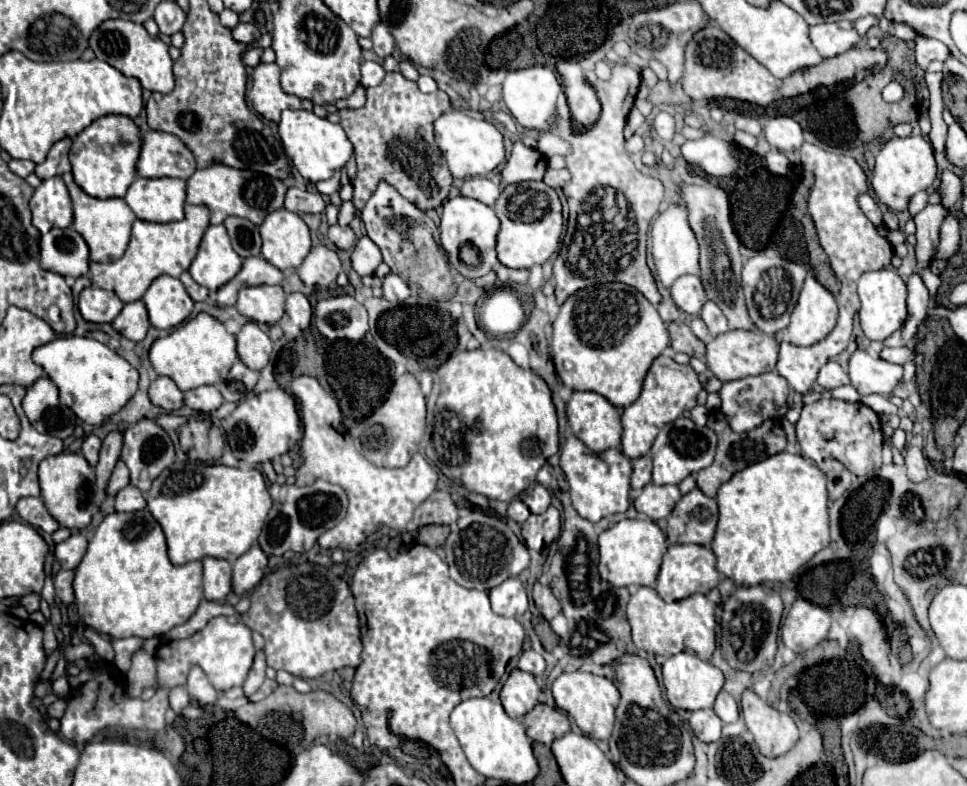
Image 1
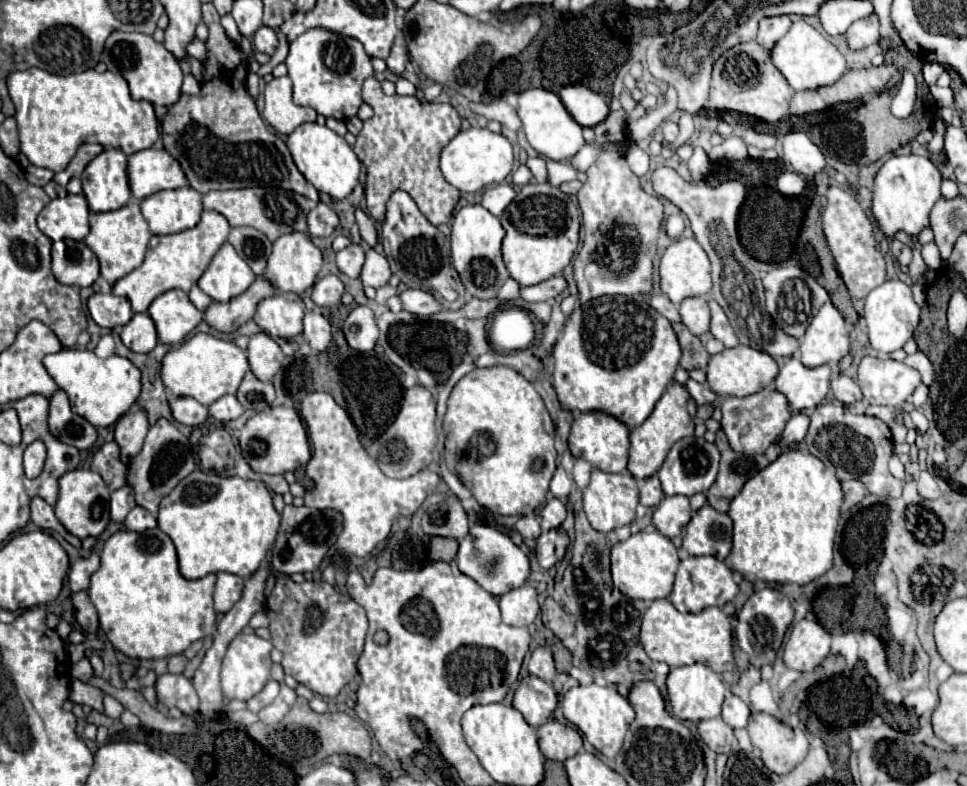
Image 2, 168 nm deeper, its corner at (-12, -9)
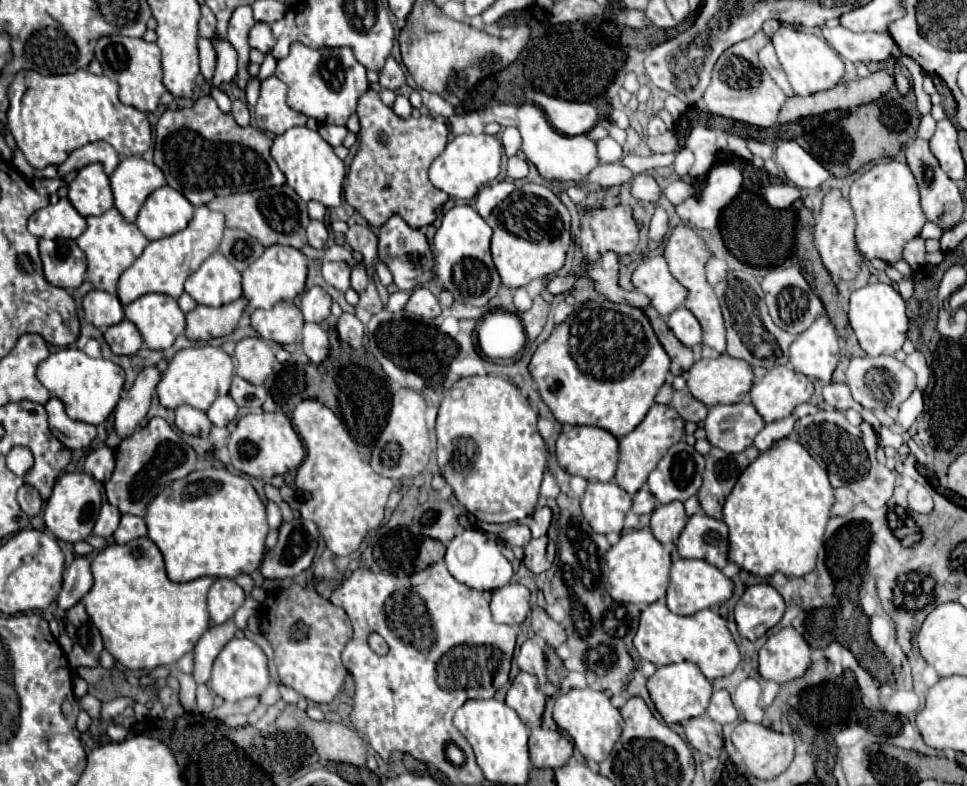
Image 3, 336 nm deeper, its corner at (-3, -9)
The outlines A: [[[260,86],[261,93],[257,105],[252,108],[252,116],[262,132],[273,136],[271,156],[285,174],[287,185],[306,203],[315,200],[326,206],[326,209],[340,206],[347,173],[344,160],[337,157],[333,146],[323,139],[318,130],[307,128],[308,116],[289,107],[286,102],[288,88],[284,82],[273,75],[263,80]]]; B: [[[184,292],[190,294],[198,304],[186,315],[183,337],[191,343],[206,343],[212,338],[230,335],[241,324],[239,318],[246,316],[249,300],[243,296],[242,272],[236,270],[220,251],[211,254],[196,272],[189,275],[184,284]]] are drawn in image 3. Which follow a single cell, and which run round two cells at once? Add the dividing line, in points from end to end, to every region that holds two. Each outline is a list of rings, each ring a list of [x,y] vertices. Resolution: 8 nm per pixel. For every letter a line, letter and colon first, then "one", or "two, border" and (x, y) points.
A: two, border (305, 125), (294, 125), (282, 133), (273, 136)
B: two, border (242, 295), (233, 301), (217, 306), (202, 303), (198, 305)

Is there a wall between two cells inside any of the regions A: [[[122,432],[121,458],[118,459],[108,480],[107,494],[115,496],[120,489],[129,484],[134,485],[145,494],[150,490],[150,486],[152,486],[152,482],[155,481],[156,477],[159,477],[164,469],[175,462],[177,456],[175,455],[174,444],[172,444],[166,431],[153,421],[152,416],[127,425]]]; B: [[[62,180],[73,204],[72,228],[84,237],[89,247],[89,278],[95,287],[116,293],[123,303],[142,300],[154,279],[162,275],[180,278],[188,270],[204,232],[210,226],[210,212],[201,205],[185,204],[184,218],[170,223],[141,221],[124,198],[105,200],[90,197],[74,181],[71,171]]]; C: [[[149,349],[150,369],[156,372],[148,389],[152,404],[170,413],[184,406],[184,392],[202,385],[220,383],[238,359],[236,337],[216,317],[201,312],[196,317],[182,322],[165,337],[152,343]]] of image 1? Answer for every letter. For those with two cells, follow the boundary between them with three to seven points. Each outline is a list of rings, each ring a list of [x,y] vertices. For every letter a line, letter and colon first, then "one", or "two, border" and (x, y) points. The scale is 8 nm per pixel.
A: two, border (121, 457), (127, 466), (130, 483)
B: two, border (136, 217), (130, 229), (127, 246), (118, 258), (108, 262), (91, 261)
C: two, border (154, 375), (164, 374), (168, 376), (183, 392)

